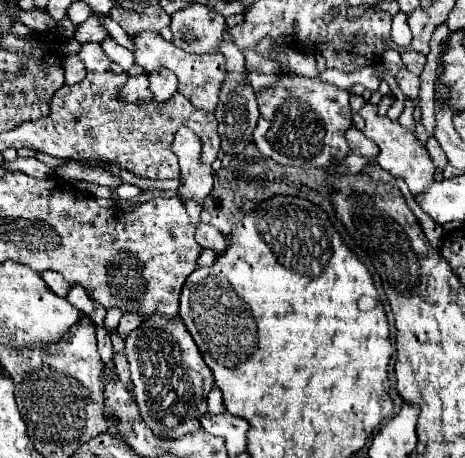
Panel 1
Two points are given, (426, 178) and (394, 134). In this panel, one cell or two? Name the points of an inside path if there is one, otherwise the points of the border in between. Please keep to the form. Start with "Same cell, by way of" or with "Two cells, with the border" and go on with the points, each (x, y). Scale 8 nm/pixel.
Same cell, by way of (407, 147)

